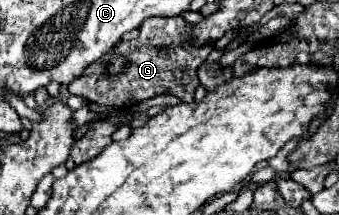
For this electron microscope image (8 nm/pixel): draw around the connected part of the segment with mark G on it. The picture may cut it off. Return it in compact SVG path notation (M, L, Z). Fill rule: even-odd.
M183 17L147 19L139 29L141 29L141 35L137 39L123 41L121 45L117 45L117 51L113 49L113 53L103 55L103 59L91 63L83 71L83 77L77 77L69 85L69 93L113 109L133 107L135 103L141 103L149 97L163 95L163 93L171 93L181 101L189 103L199 85L197 67L207 59L213 45L209 43L203 47L195 47L193 25L187 23ZM115 53L125 59L125 69L119 75L107 75L107 65Z

